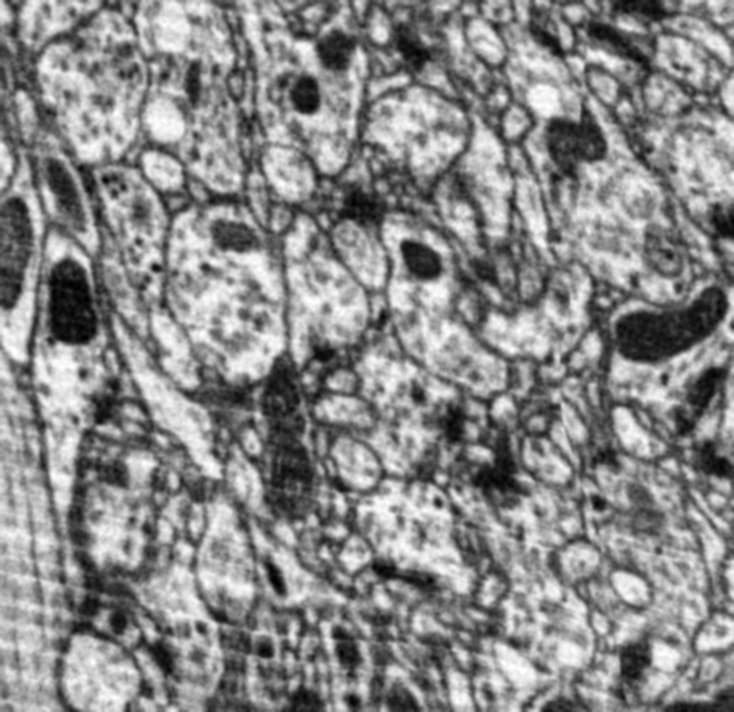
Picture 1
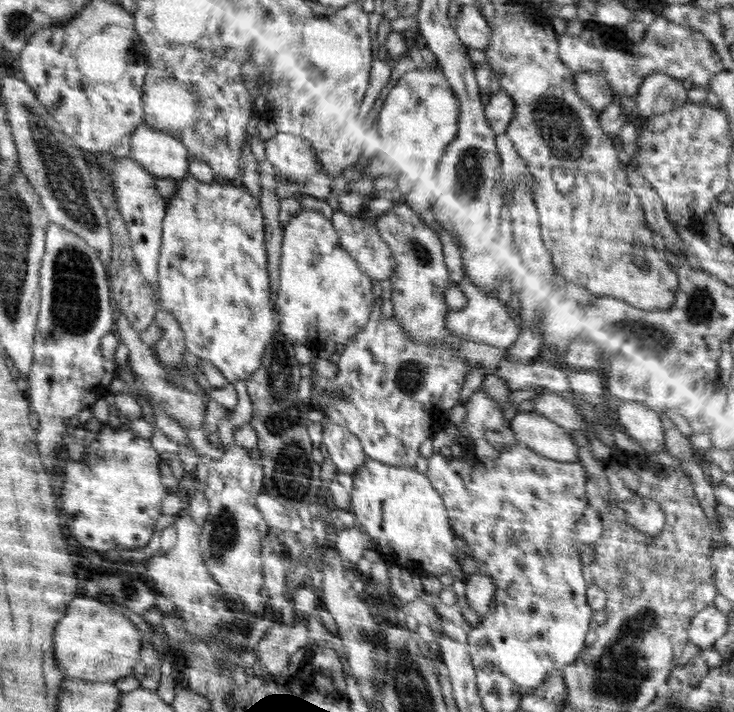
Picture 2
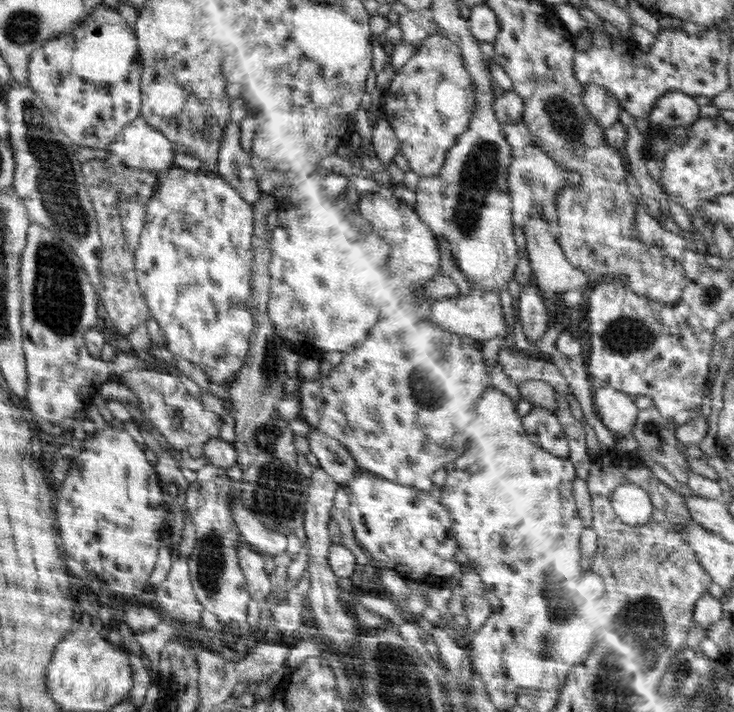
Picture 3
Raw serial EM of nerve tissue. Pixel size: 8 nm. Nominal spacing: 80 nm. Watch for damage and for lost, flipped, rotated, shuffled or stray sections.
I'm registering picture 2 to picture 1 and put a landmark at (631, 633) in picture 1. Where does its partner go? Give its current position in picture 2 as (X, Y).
(625, 631)

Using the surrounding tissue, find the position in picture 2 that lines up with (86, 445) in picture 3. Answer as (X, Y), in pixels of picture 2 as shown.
(87, 433)

